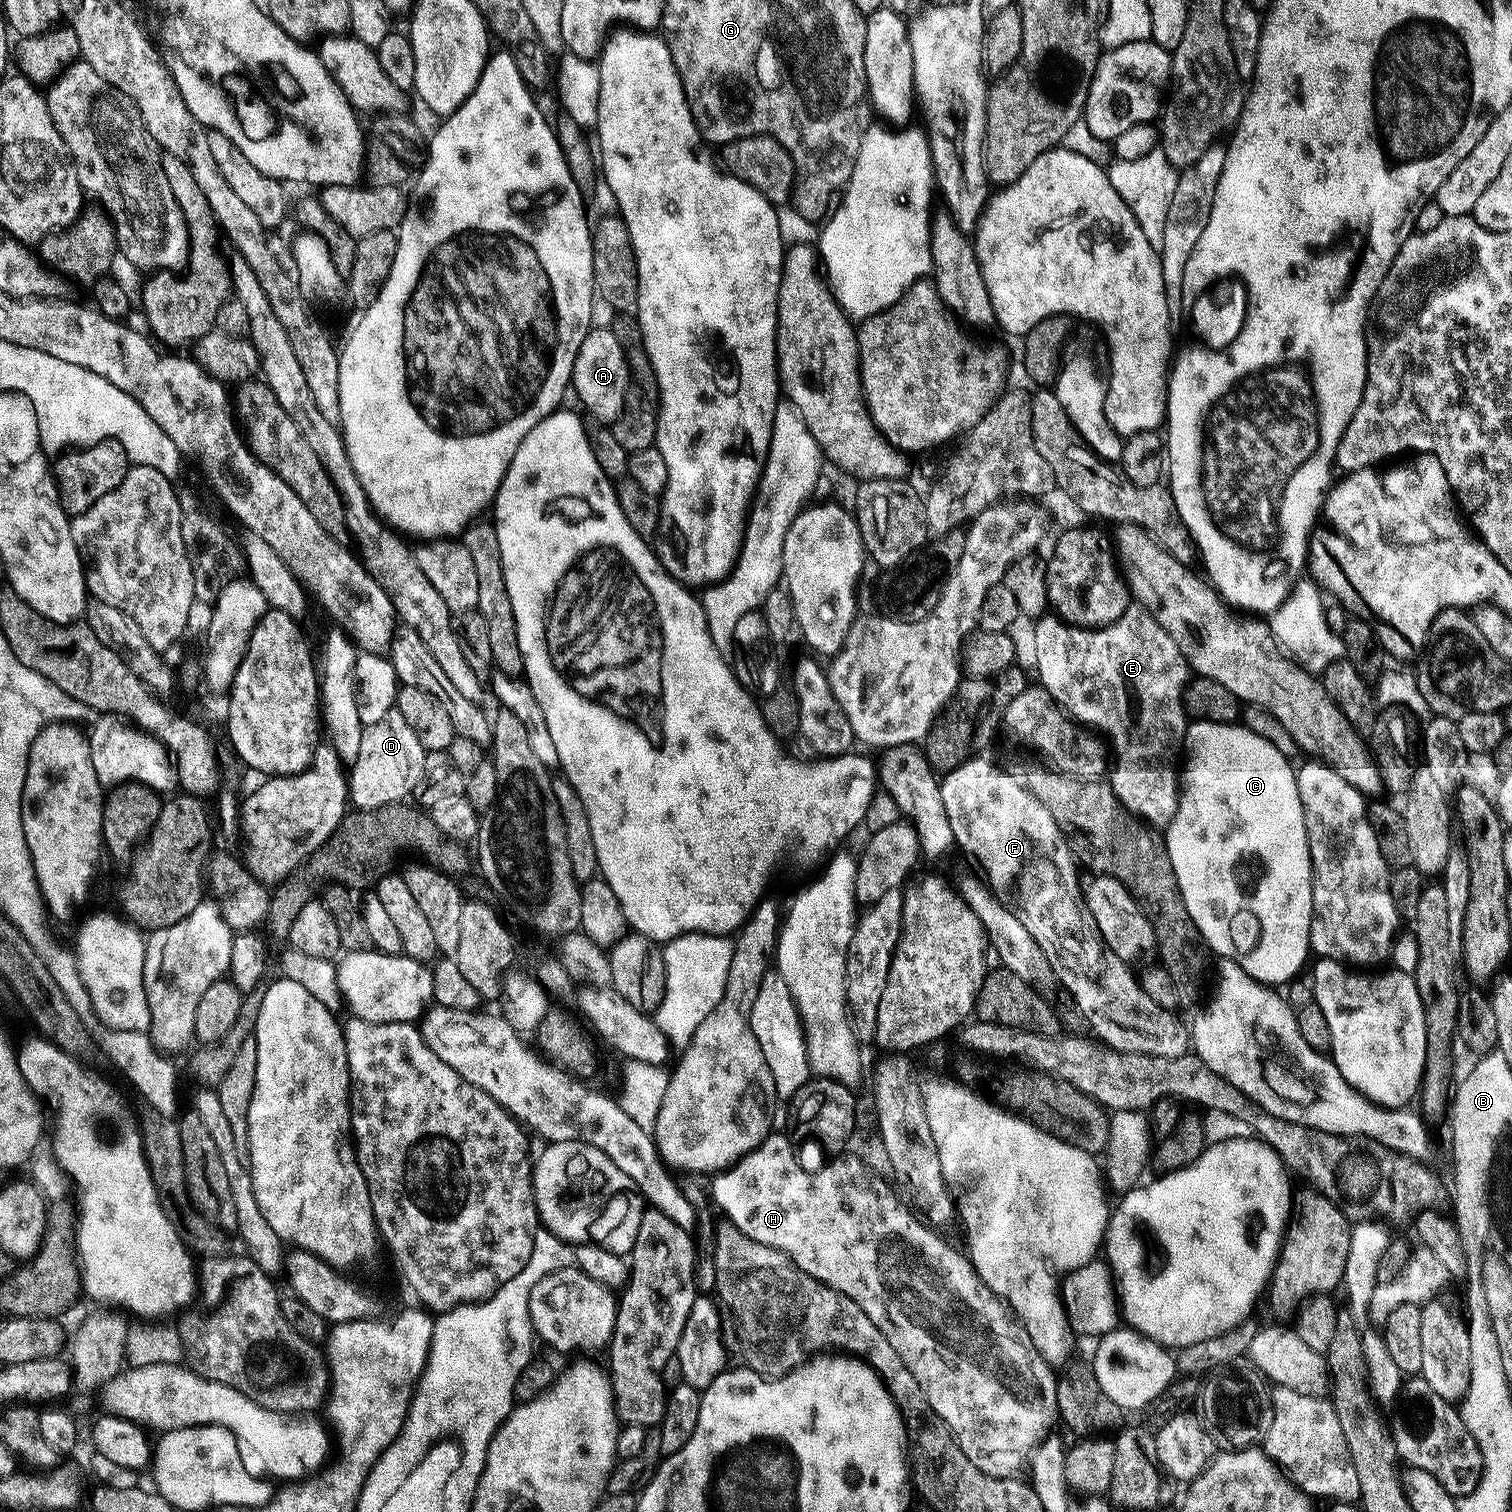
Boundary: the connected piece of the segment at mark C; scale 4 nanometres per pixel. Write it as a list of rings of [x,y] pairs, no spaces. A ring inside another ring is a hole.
[[[1196,720],[1189,723],[1187,732],[1184,733],[1182,745],[1186,755],[1182,760],[1182,783],[1178,788],[1176,813],[1162,836],[1162,847],[1170,858],[1170,866],[1176,875],[1176,881],[1180,887],[1180,897],[1184,900],[1186,910],[1198,926],[1205,945],[1217,957],[1238,962],[1250,978],[1254,978],[1259,984],[1267,986],[1280,986],[1287,980],[1292,980],[1300,972],[1304,959],[1310,956],[1310,926],[1312,925],[1312,859],[1310,858],[1310,846],[1306,834],[1306,822],[1302,814],[1302,802],[1298,798],[1298,782],[1296,781],[1296,768],[1291,764],[1289,757],[1284,756],[1266,738],[1258,738],[1248,728],[1239,723],[1215,724],[1209,720]]]

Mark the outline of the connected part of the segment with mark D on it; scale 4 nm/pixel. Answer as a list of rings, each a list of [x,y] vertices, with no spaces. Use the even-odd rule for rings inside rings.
[[[390,711],[382,722],[367,725],[362,734],[362,746],[358,746],[357,758],[351,761],[347,777],[351,807],[359,810],[407,801],[411,797],[408,795],[419,789],[420,779],[424,777],[425,755],[422,742],[418,742],[400,712]]]

